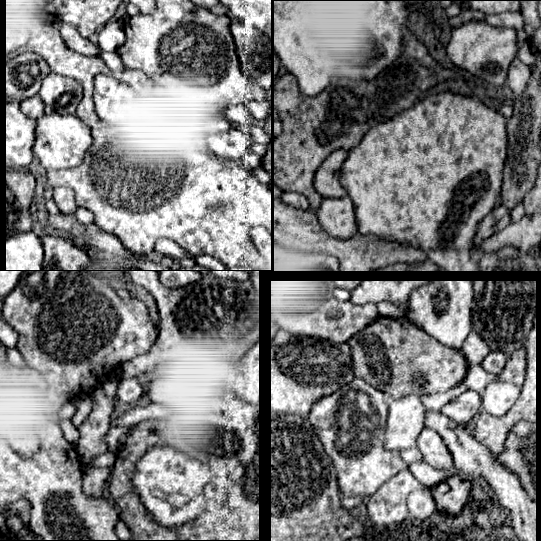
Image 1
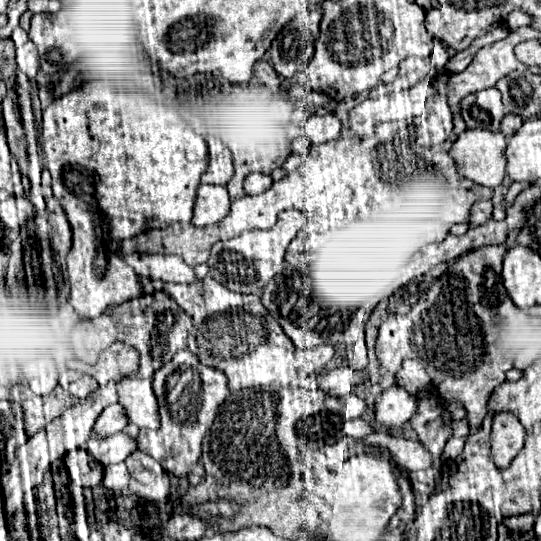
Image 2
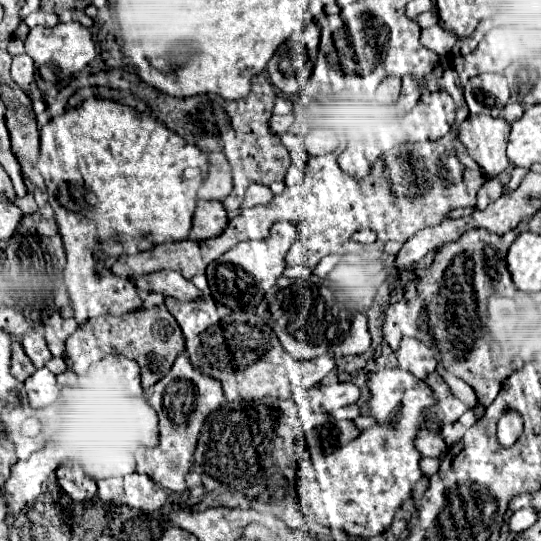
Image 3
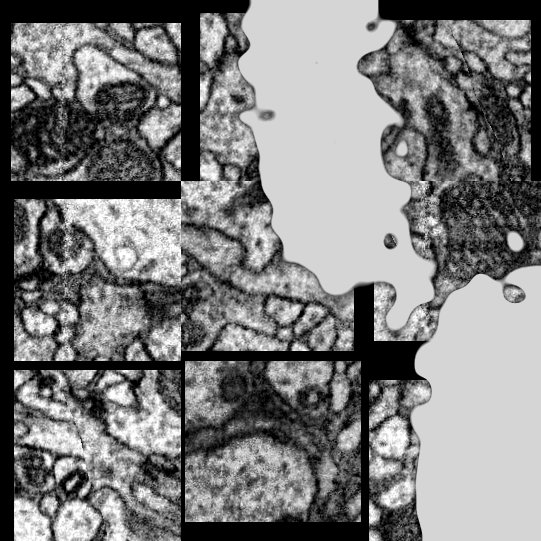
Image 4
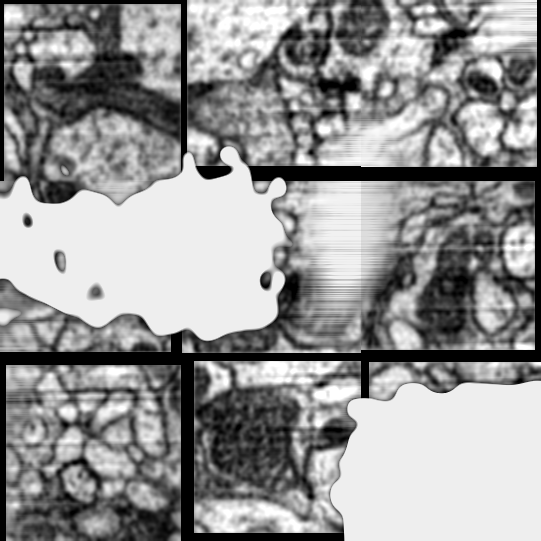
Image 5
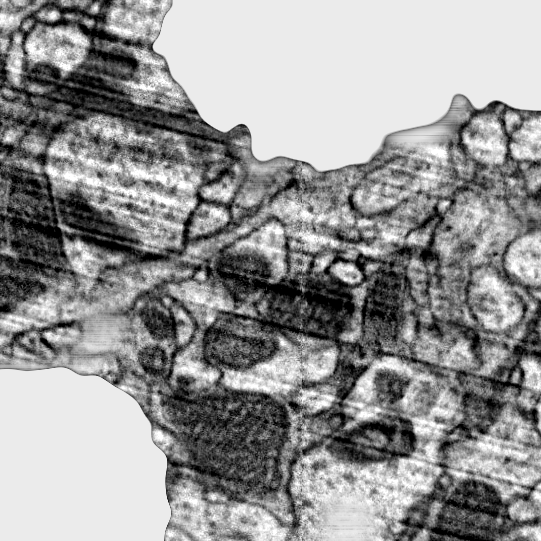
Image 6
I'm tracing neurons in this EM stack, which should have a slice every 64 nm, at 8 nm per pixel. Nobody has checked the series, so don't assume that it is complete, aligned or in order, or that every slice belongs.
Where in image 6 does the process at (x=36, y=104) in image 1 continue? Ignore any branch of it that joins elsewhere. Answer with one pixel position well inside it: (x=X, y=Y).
(x=511, y=120)

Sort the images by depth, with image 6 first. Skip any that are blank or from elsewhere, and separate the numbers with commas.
6, 4, 5, 3, 2, 1

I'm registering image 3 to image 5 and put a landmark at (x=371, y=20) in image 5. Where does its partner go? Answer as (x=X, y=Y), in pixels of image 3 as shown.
(x=376, y=34)

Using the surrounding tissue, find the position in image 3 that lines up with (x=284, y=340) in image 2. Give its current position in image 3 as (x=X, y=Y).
(x=280, y=354)

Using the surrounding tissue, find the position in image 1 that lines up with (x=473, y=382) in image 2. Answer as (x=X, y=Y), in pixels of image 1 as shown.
(x=51, y=366)

